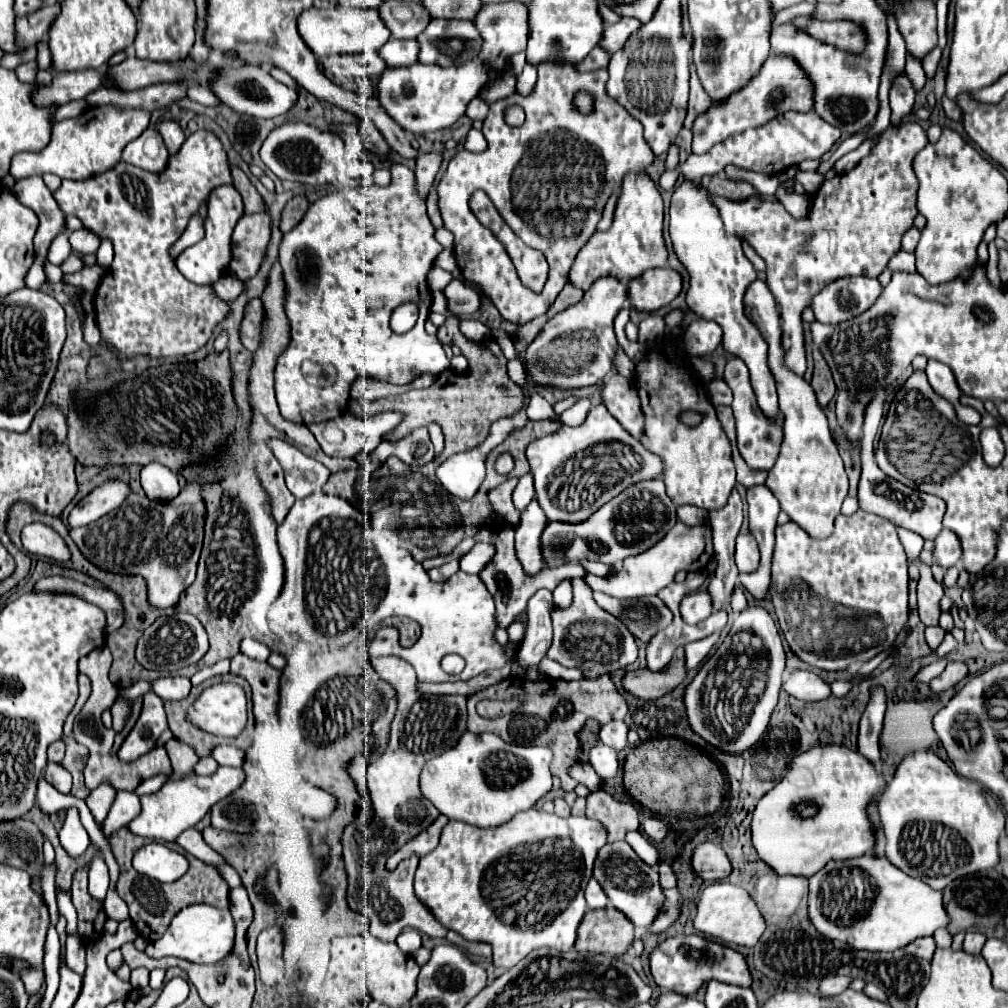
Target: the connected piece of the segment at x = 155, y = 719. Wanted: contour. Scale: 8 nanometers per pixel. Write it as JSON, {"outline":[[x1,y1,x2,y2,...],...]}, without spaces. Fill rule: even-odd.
{"outline":[[155,693,143,695,143,709,133,729,125,737,123,745,117,751,119,761,135,761,137,757,149,753,153,747,164,746,173,734,167,725,163,701]]}

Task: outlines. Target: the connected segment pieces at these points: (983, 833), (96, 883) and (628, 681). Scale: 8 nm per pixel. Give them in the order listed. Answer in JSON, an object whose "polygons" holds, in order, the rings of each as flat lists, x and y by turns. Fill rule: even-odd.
{"polygons":[[[921,751,913,753,913,757,905,757,893,781,877,799,877,807,881,815,881,825,885,827,887,859,903,873,925,881,931,889,945,889,951,881,963,875,991,869,999,863,997,839,1005,829,1005,813,1001,805,995,801,993,793,989,793,979,783,957,775,933,751]],[[93,857,89,869,89,893,93,893,93,897,97,899,105,899,107,889,109,889,109,869,103,857]],[[679,647,673,655,673,661,661,671,649,671,649,669,629,671,623,679,623,689,641,699,659,699,671,693,677,685,681,685,685,679,685,673,687,673,685,653,683,653,683,647]]]}

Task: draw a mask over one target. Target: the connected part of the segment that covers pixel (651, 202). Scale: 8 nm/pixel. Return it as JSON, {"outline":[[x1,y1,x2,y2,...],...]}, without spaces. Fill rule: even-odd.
{"outline":[[647,171,627,173,617,199,611,229,607,233,597,231,589,239,589,245,581,249,569,271,569,283,587,291,599,277,631,281,653,267,667,267,667,247,663,239,663,197]]}

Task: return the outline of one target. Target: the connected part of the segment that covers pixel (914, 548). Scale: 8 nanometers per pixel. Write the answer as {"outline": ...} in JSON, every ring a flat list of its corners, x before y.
{"outline":[[897,527,897,535,899,535,899,541,901,541,903,547,905,547,905,553,907,553,907,557,909,557,909,563,913,563,915,559,919,559,919,551,923,549,925,539,919,537,917,533,913,533,913,531,909,531,909,529,901,529,901,527]]}

